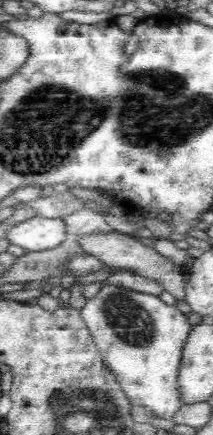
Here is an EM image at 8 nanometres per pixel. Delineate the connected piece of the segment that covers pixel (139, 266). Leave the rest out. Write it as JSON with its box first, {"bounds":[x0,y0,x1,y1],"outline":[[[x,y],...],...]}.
{"bounds":[73,231,185,304],"outline":[[[118,231],[79,234],[73,236],[81,250],[102,265],[115,270],[129,270],[142,273],[142,276],[157,277],[165,284],[166,290],[174,295],[179,304],[185,303],[185,269],[178,269],[172,263],[162,259],[154,247],[143,245],[136,235],[125,235]]]}

